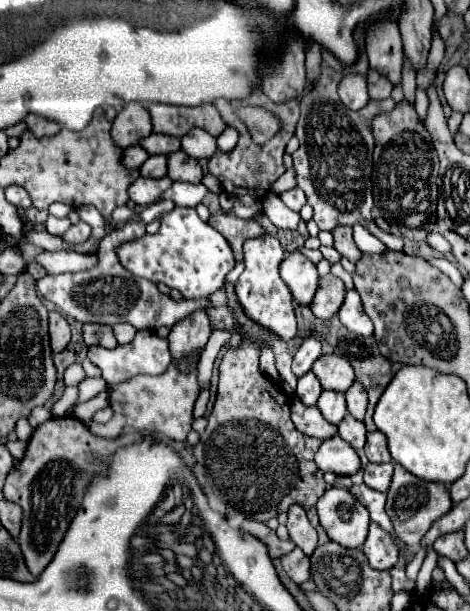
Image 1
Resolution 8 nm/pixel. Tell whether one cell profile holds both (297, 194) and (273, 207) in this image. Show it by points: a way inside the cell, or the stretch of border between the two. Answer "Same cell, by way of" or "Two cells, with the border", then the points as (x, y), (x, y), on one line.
Two cells, with the border (279, 193), (280, 199), (282, 199), (283, 203), (285, 203), (285, 205), (289, 207), (291, 211), (299, 213)

